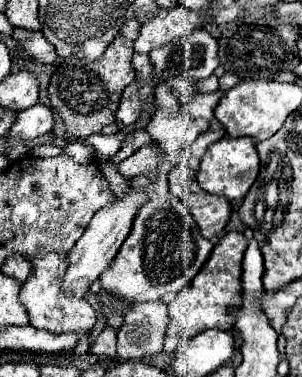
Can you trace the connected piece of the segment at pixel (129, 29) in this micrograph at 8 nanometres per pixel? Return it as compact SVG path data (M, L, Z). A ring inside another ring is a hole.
M131 18L123 24L123 28L119 30L119 36L107 46L99 62L67 58L53 72L51 84L49 84L49 100L53 110L63 120L67 128L67 136L71 140L81 140L91 134L101 134L105 126L115 122L115 112L119 108L121 94L125 86L135 80L131 56L133 56L133 40L137 32L139 32L139 20Z

